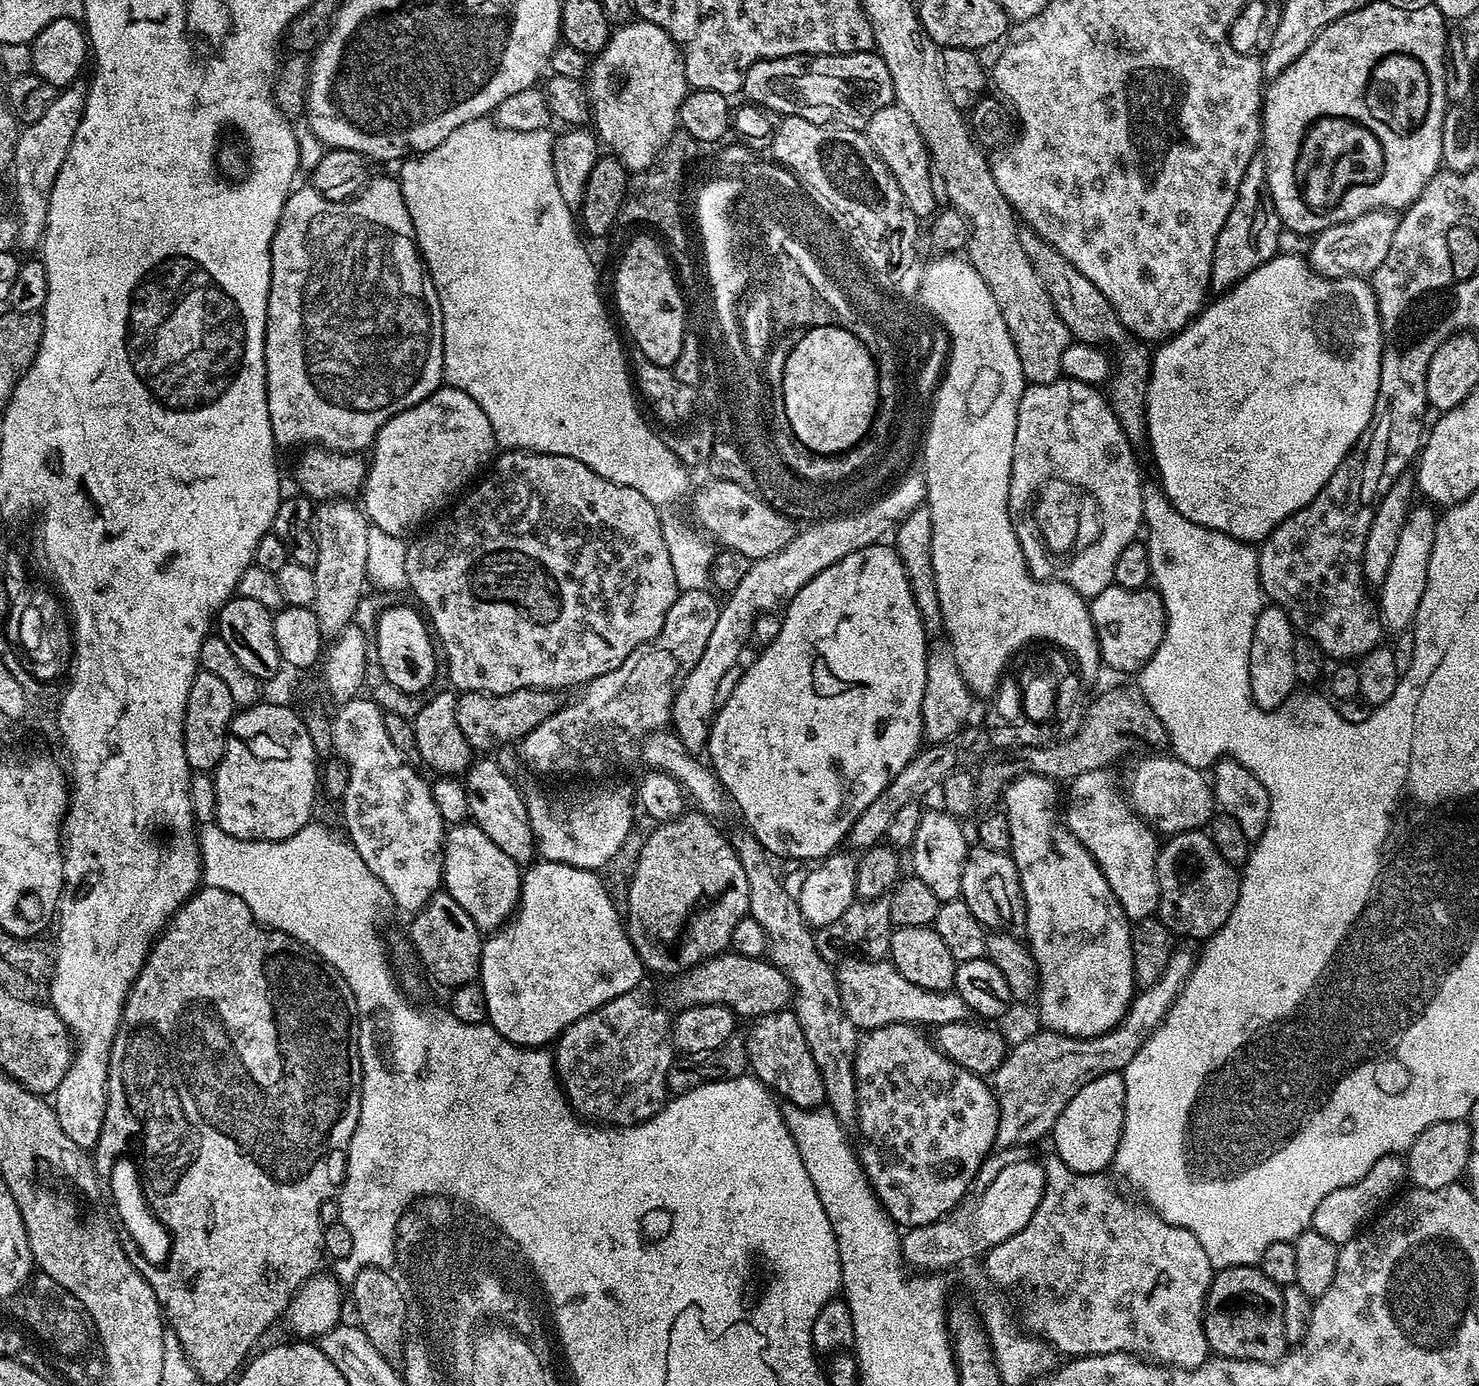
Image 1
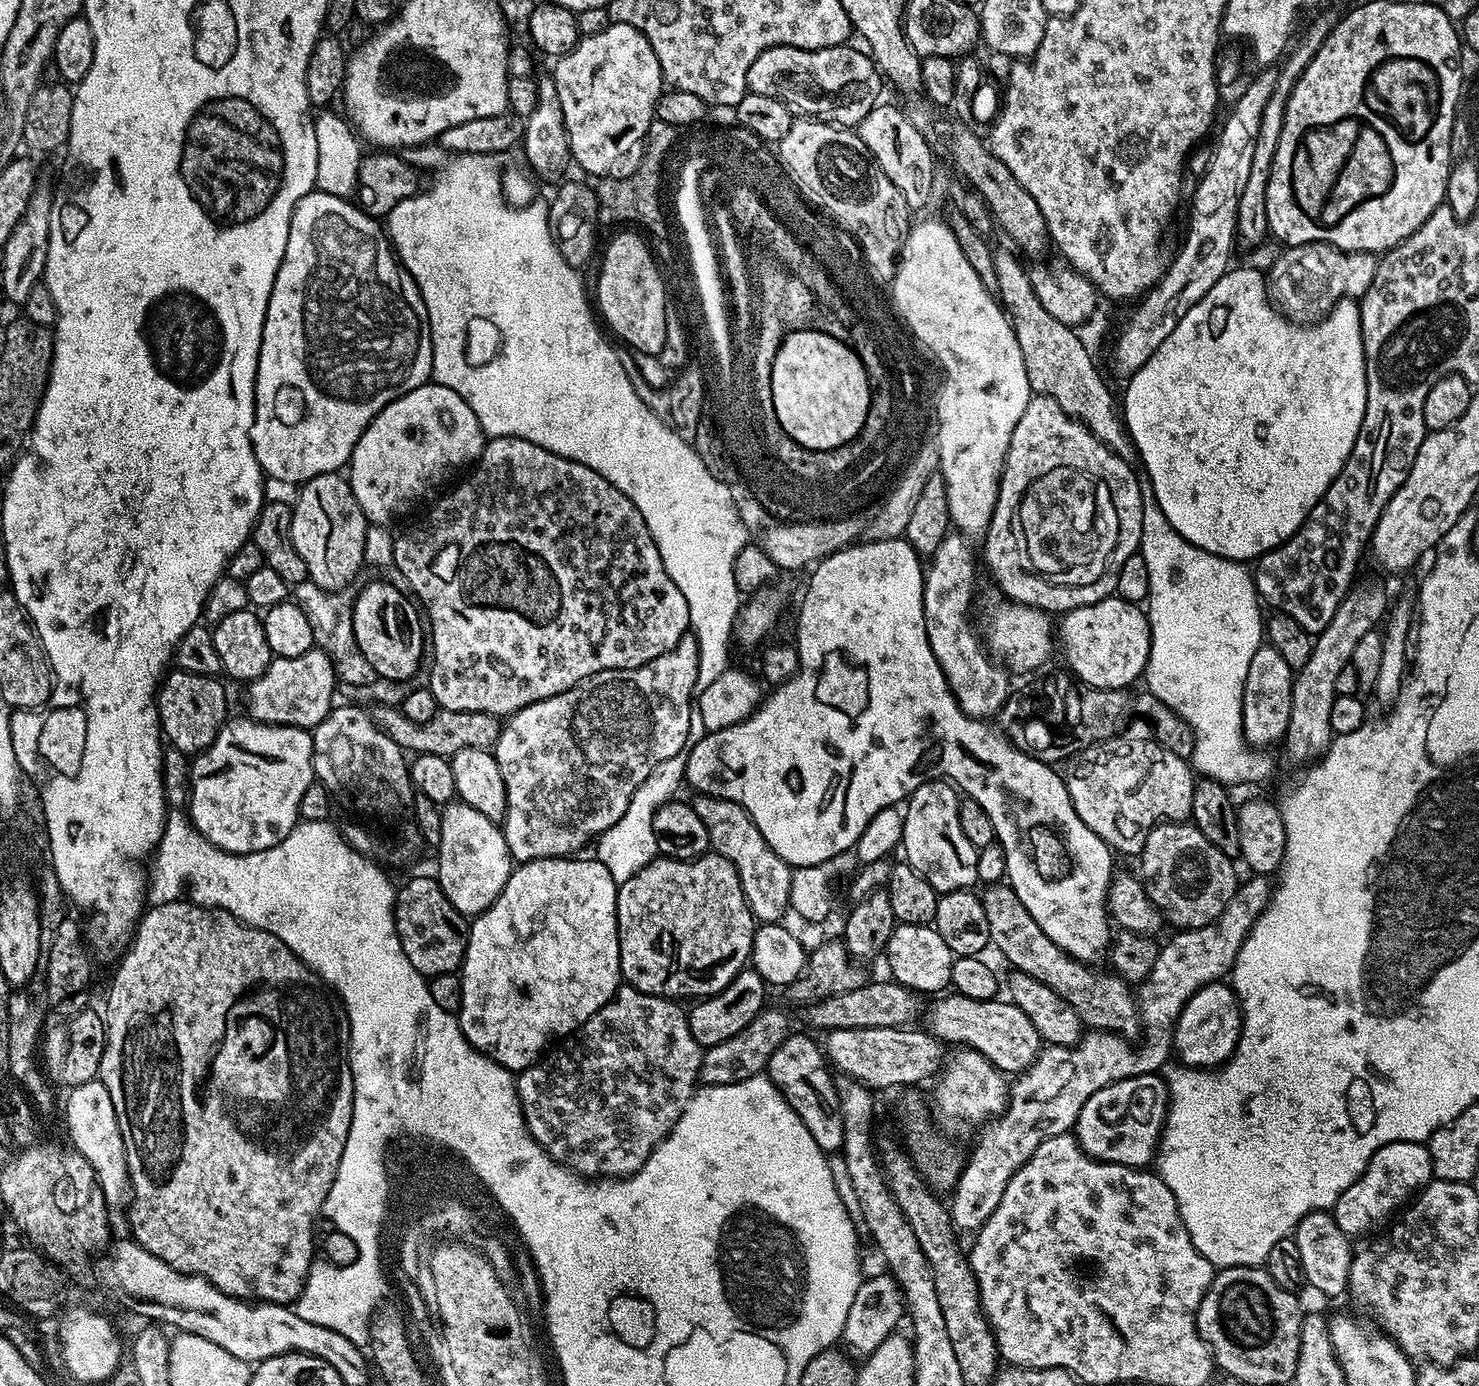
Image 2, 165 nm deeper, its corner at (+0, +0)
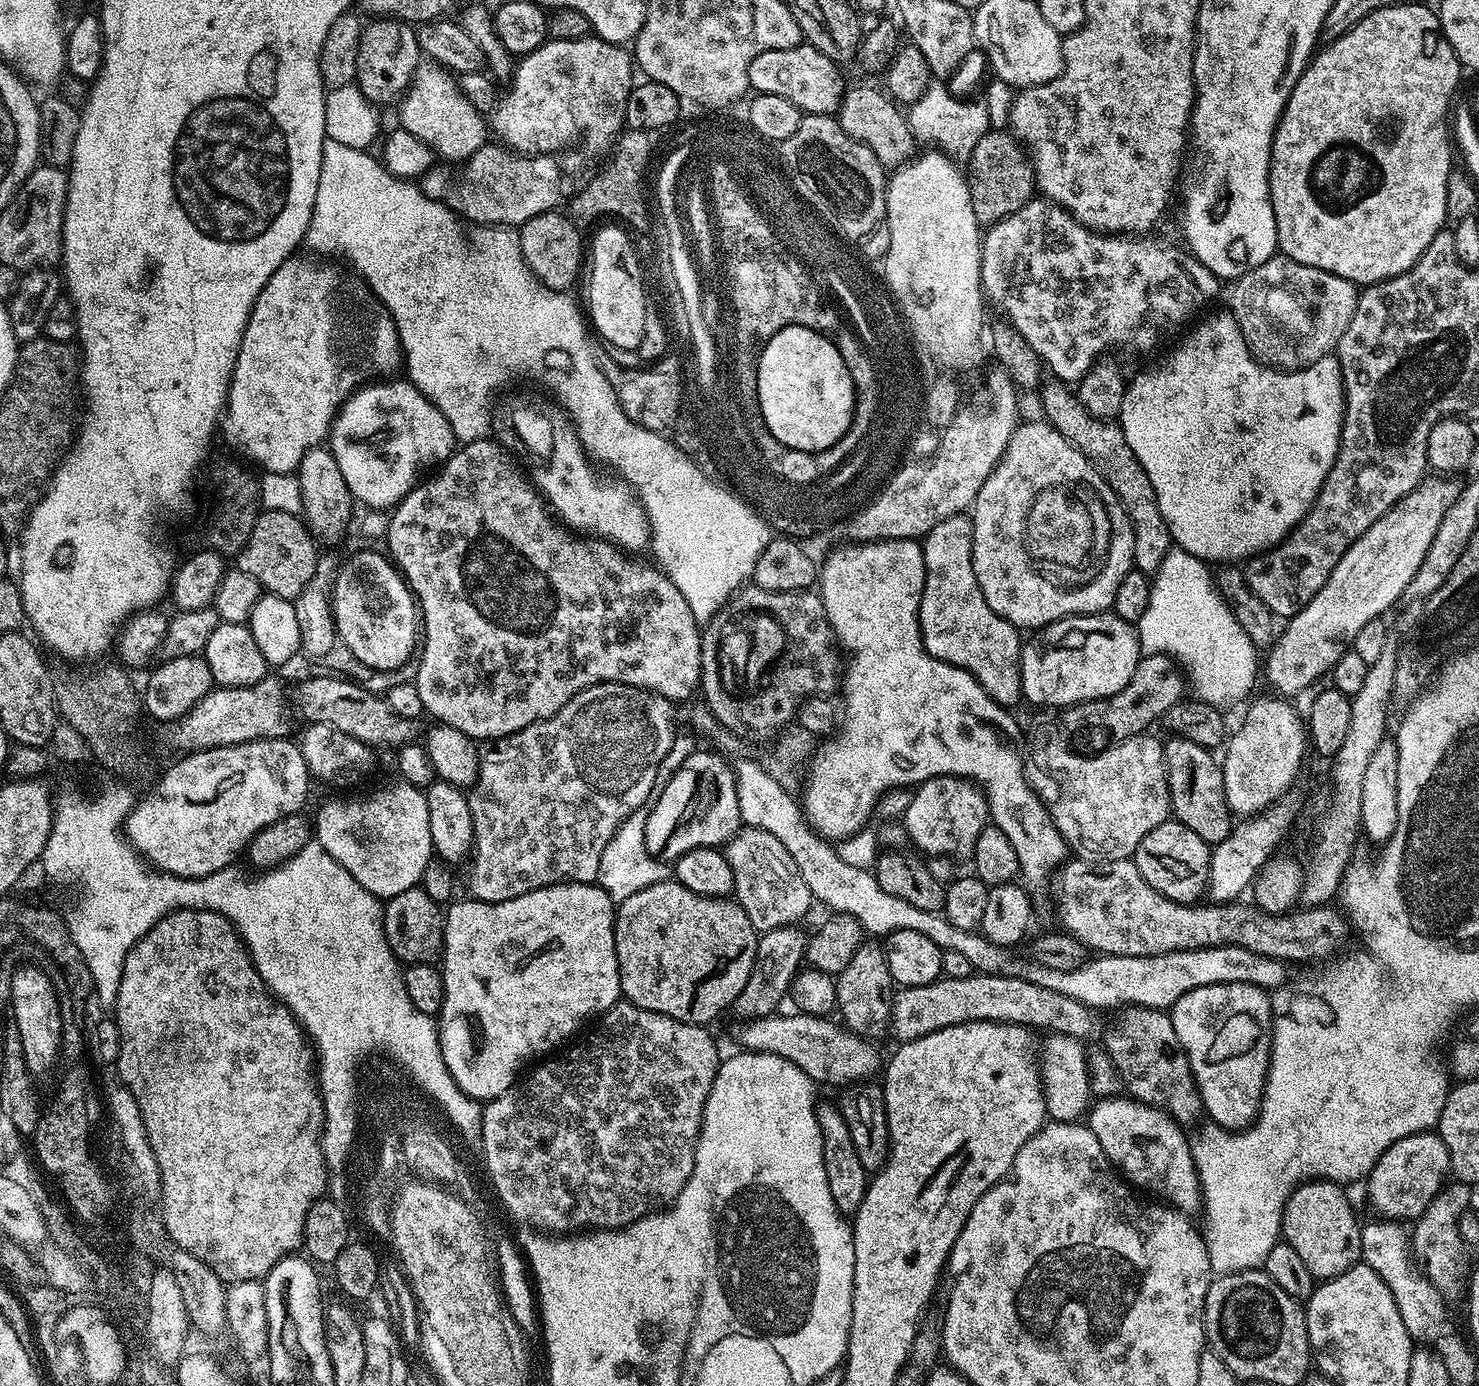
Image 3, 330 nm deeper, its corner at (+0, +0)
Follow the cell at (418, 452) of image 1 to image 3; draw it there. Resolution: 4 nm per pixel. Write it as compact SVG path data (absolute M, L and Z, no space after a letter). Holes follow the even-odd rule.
M376 382L353 392L332 422L330 451L338 462L338 470L342 470L342 478L346 478L346 486L352 493L353 501L360 503L361 500L365 509L395 508L416 487L421 479L420 472L427 473L443 464L458 447L454 430L442 410L434 407L432 401L421 394L412 383L388 383L392 382Z

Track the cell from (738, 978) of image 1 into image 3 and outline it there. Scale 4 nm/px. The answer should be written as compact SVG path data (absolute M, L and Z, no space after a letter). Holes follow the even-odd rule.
M973 974L970 978L954 978L953 980L941 978L933 984L914 986L913 988L900 988L892 997L892 1015L890 1017L890 1032L897 1036L897 1041L907 1042L917 1040L931 1032L942 1030L946 1026L965 1024L975 1020L993 1020L999 1024L1019 1024L1029 1030L1045 1028L1045 1033L1057 1032L1063 1036L1072 1036L1083 1041L1084 1036L1092 1032L1093 1009L1081 1001L1067 997L1055 990L1048 990L1043 986L1036 986L1034 982L1023 981L1020 977L1000 977Z

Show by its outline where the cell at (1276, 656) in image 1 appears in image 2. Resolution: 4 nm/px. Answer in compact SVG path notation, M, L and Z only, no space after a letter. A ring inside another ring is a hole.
M1262 646L1250 658L1250 670L1246 670L1244 697L1242 698L1242 718L1244 737L1253 746L1268 746L1283 741L1290 722L1290 698L1294 669L1286 666L1282 654L1271 646Z

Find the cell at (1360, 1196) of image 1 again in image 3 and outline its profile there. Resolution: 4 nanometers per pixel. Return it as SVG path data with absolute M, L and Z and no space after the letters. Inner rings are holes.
M1433 1131L1420 1132L1418 1135L1408 1135L1406 1138L1399 1139L1392 1143L1380 1156L1378 1162L1369 1172L1366 1178L1368 1184L1368 1202L1376 1213L1382 1215L1386 1220L1410 1220L1419 1219L1426 1206L1434 1199L1440 1189L1445 1185L1444 1174L1450 1170L1449 1151L1446 1144L1442 1142L1439 1133Z

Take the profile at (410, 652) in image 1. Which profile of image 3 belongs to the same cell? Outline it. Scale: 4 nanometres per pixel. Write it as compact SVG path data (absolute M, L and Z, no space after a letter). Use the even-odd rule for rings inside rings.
M360 552L341 563L332 586L338 634L354 650L354 658L376 674L402 667L418 648L417 601L395 563L381 552Z

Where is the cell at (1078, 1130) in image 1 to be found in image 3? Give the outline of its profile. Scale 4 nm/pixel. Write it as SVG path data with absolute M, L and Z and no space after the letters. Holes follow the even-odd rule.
M1117 1094L1097 1099L1087 1113L1086 1124L1098 1138L1106 1158L1123 1173L1129 1185L1157 1192L1161 1201L1185 1214L1201 1207L1200 1179L1189 1137L1184 1137L1185 1129L1163 1107Z

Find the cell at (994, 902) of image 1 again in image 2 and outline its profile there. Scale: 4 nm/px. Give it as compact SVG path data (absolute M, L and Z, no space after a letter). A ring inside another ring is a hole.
M1007 882L989 884L983 891L982 899L986 906L986 922L990 922L991 947L997 948L1012 963L1011 967L1015 971L1030 974L1030 978L1038 978L1038 982L1050 986L1050 990L1054 990L1054 994L1058 994L1058 998L1062 998L1070 1006L1074 1006L1074 1010L1080 1015L1080 1020L1089 1029L1098 1032L1114 1032L1125 1038L1141 1035L1140 1005L1133 985L1127 984L1119 976L1109 974L1107 971L1105 971L1106 973L1095 972L1097 970L1095 967L1083 964L1081 960L1072 959L1058 945L1050 942L1050 938L1046 938L1046 934L1042 934L1038 922L1034 922L1034 918L1030 918L1030 910L1026 910L1026 906L1022 906L1022 902L1011 884Z

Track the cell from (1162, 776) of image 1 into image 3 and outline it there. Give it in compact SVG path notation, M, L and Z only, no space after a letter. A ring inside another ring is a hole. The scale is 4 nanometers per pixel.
M1036 716L1029 722L1023 733L1022 748L1024 775L1029 786L1040 795L1053 822L1064 836L1064 843L1075 845L1076 836L1085 857L1096 862L1106 860L1127 860L1135 857L1138 842L1154 830L1154 826L1169 819L1172 803L1168 789L1168 766L1164 759L1164 744L1156 741L1152 734L1132 736L1129 740L1113 743L1112 748L1104 748L1097 756L1075 756L1064 741L1065 733L1052 720Z

